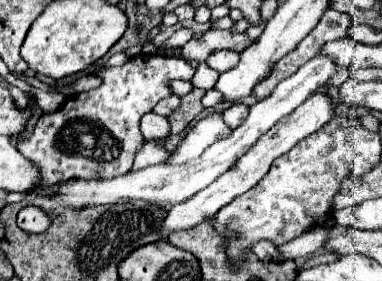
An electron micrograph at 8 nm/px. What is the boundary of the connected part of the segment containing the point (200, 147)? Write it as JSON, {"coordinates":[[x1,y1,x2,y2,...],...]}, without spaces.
{"coordinates":[[211,112,207,118,203,118,189,130,189,134,183,138,179,148,171,154,169,164,189,162,191,156,201,156,207,146,211,146,221,138,227,138,229,134,231,134,231,128,223,122,223,116]]}

